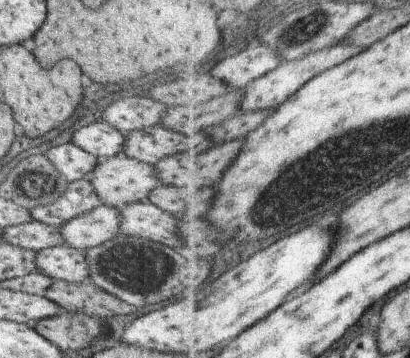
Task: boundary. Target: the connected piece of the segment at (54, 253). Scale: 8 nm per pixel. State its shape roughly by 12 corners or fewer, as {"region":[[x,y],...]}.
{"region":[[66,245],[37,252],[54,280],[90,279],[84,251]]}

